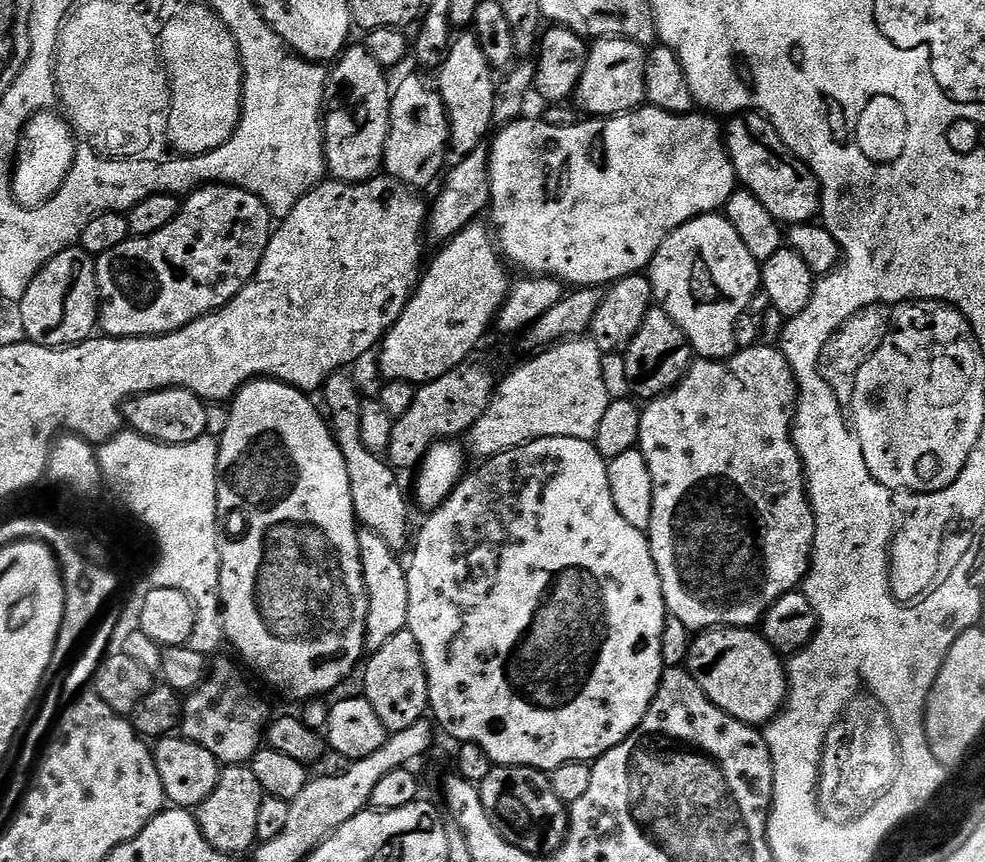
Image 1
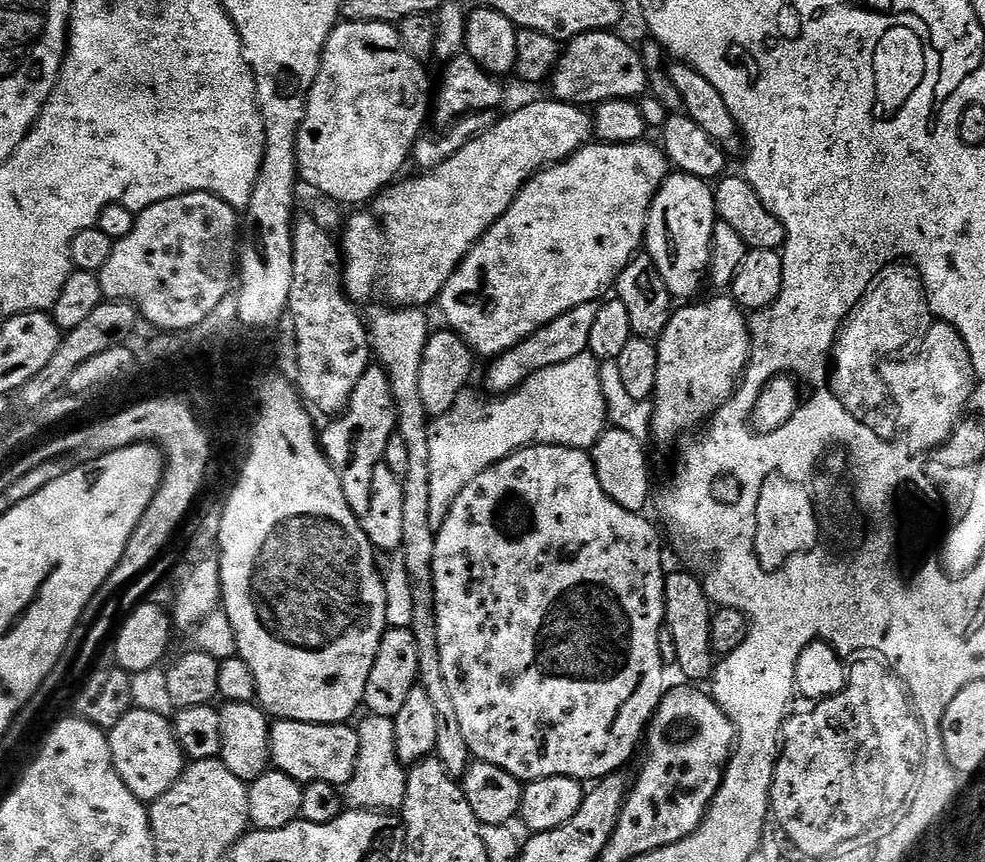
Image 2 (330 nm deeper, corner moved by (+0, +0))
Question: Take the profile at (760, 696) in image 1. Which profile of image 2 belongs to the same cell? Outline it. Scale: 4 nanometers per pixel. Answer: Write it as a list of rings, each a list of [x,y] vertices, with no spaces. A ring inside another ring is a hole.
[[[669,571],[664,578],[664,622],[667,628],[670,630],[670,634],[674,634],[674,650],[676,651],[676,662],[675,667],[677,669],[681,668],[682,671],[685,672],[686,675],[689,676],[689,681],[692,682],[700,682],[696,680],[704,680],[707,681],[709,677],[711,677],[714,671],[714,653],[712,647],[710,646],[710,622],[712,621],[712,614],[714,608],[710,603],[707,594],[704,593],[704,585],[702,583],[701,577],[699,575],[691,576],[688,572],[672,572]]]

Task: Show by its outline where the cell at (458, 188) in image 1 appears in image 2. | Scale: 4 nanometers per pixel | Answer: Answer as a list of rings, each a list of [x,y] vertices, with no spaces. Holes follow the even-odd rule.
[[[612,30],[603,32],[587,32],[581,36],[573,36],[563,45],[560,53],[560,61],[556,63],[550,77],[550,85],[554,91],[555,99],[567,104],[581,106],[595,106],[604,100],[636,100],[649,91],[648,71],[644,65],[644,57],[639,51],[636,52]]]

